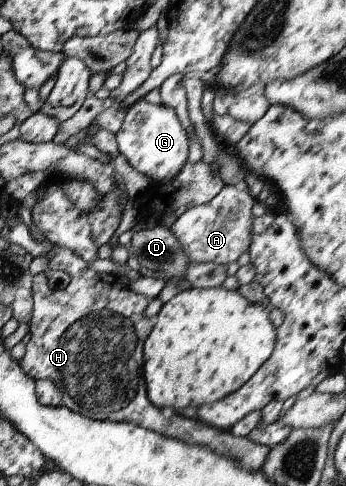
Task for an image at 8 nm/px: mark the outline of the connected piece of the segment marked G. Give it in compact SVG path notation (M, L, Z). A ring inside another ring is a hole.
M143 98L129 106L121 128L116 132L116 140L118 150L127 158L127 162L135 170L157 182L175 178L181 172L183 164L187 162L189 154L187 131L179 122L175 110L163 103L153 106Z

